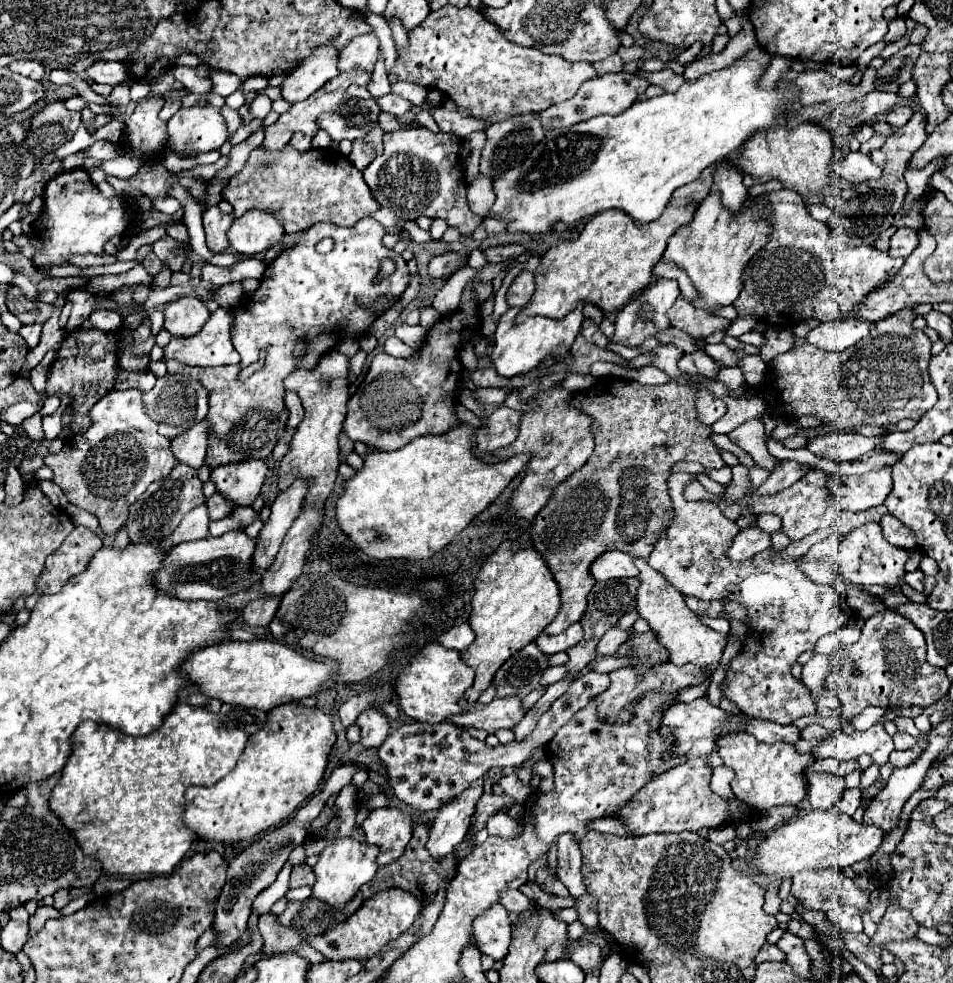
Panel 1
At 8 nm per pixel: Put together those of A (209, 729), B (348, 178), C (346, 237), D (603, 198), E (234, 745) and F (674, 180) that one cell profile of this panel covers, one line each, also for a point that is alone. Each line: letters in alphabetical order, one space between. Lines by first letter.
A E
B
C
D F

